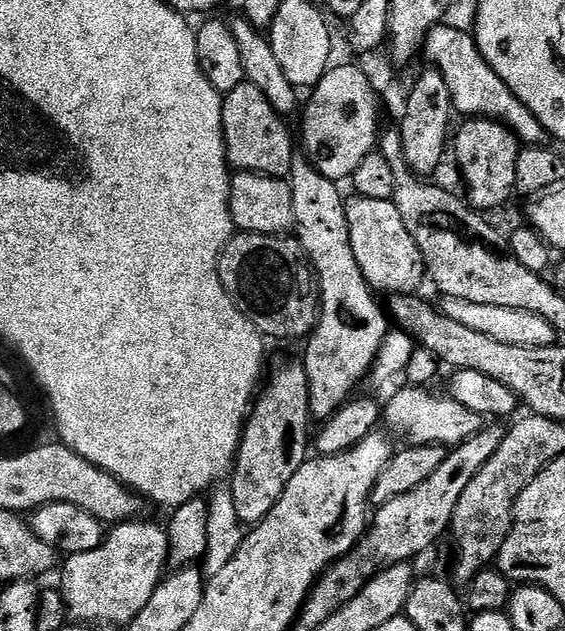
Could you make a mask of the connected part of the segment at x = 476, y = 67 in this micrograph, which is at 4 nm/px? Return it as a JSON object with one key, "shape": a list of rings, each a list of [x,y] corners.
{"shape":[[[451,24],[433,26],[421,49],[424,54],[427,52],[427,57],[431,60],[428,62],[438,69],[445,79],[454,112],[464,113],[462,116],[467,119],[489,117],[492,121],[499,121],[507,126],[524,146],[548,144],[549,134],[541,119],[537,119],[537,115],[533,115],[533,111],[529,111],[529,107],[525,107],[525,103],[521,103],[521,99],[517,99],[517,95],[509,91],[501,75],[497,75],[497,71],[489,67],[477,47],[474,36],[468,30],[466,33]]]}

